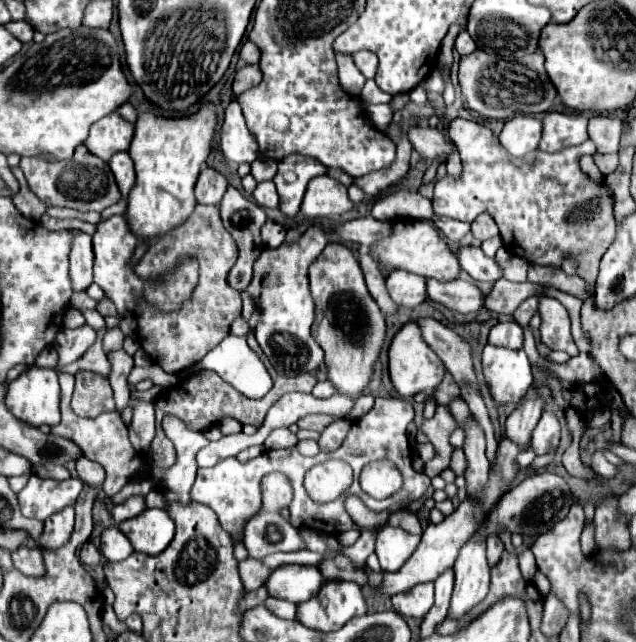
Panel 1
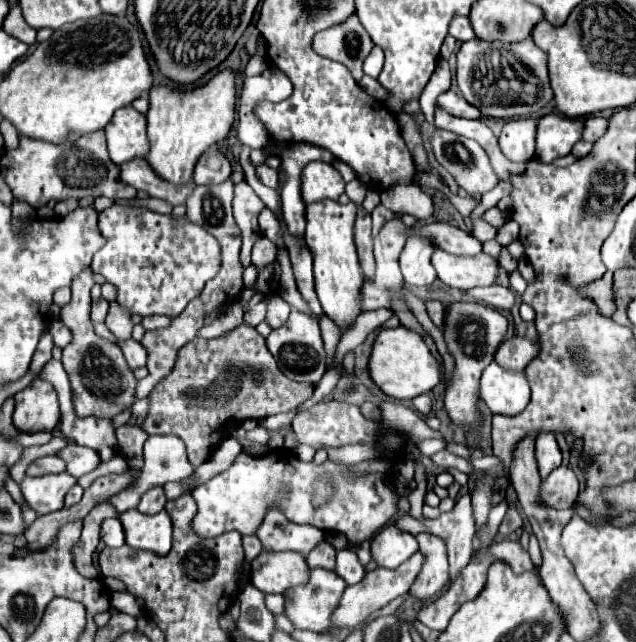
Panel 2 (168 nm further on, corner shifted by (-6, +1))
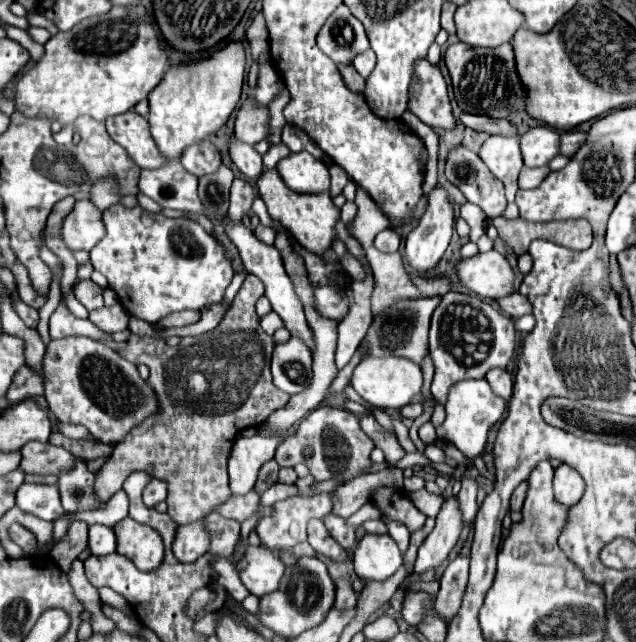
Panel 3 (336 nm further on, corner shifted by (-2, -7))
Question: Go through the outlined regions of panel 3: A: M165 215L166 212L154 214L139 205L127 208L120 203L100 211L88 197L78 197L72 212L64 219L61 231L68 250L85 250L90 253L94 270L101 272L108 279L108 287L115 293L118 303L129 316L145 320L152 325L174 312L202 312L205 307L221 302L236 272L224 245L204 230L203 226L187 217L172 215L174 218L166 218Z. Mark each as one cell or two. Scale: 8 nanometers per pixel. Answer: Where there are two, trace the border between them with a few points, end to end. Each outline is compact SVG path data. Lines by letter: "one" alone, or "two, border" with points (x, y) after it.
A: two, border (102, 211), (100, 218), (104, 234), (89, 252)

